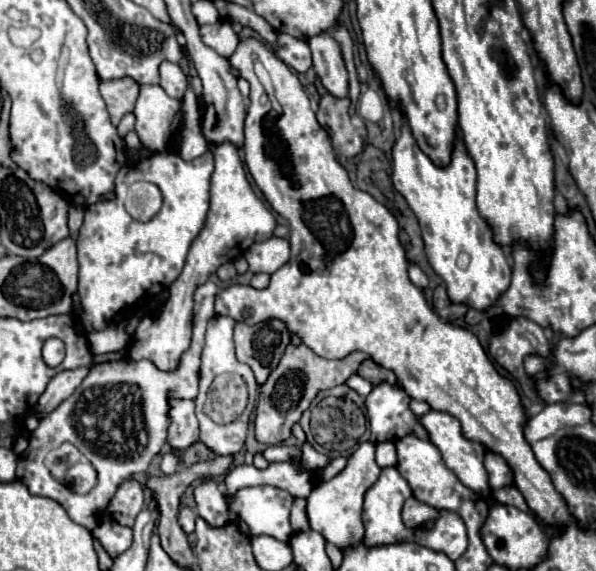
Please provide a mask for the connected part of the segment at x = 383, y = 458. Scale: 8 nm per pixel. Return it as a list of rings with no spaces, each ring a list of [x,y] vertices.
[[[384,441],[382,445],[376,445],[376,463],[386,469],[386,467],[396,467],[398,455],[396,455],[396,445],[392,441]]]

